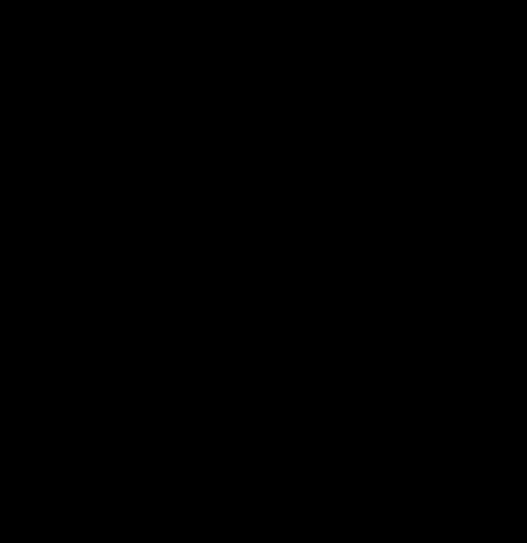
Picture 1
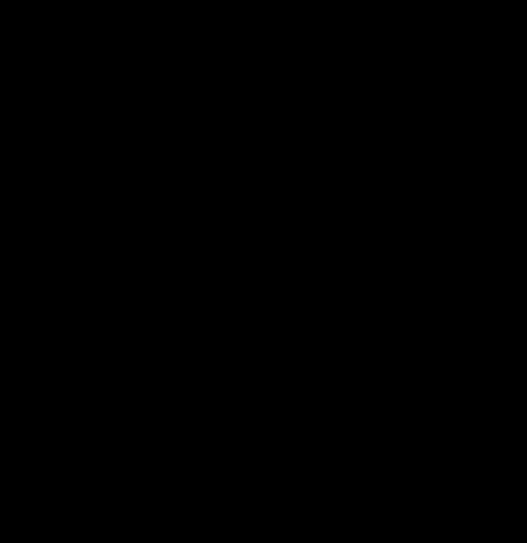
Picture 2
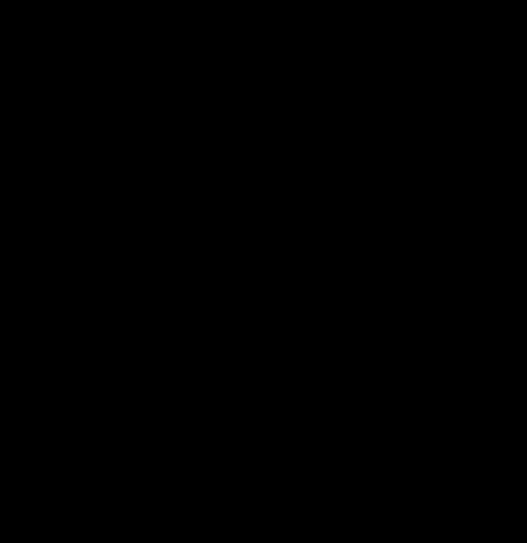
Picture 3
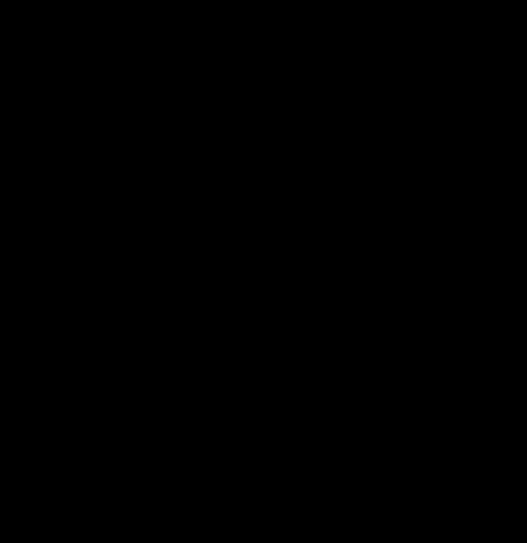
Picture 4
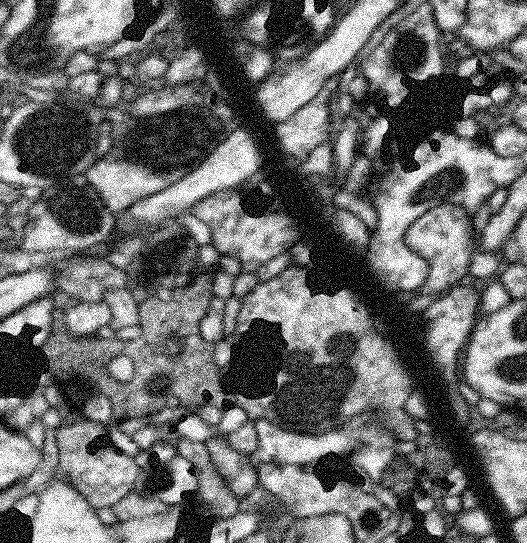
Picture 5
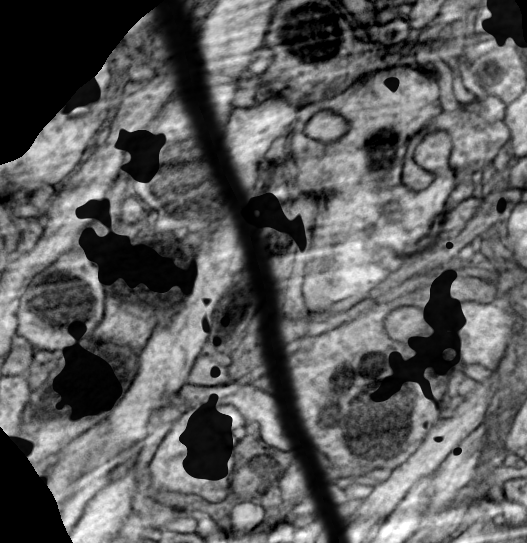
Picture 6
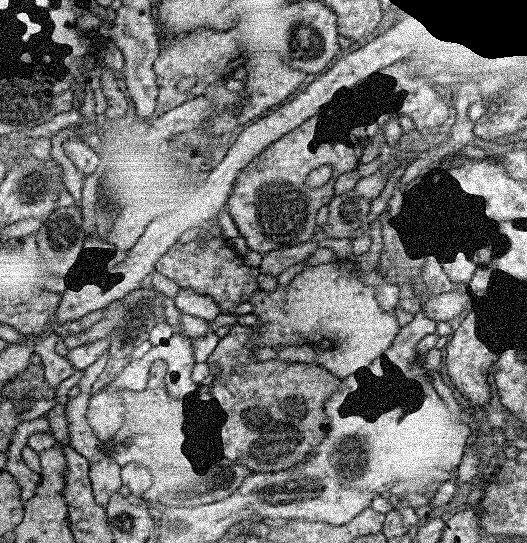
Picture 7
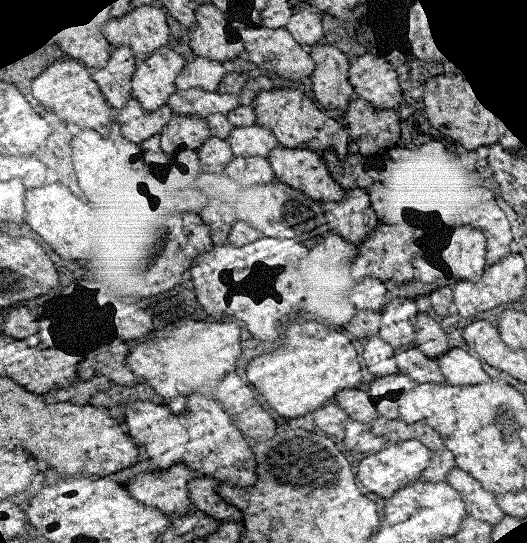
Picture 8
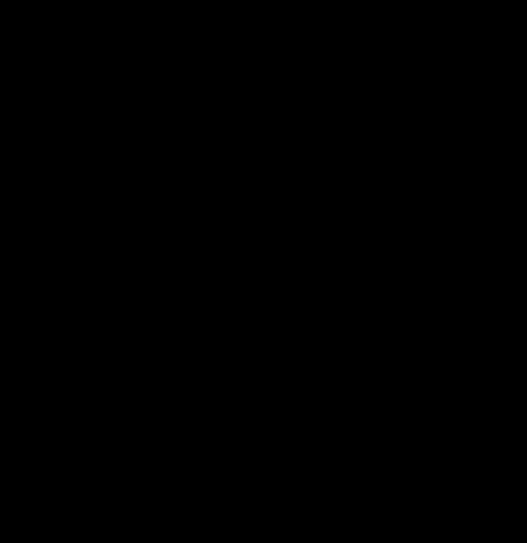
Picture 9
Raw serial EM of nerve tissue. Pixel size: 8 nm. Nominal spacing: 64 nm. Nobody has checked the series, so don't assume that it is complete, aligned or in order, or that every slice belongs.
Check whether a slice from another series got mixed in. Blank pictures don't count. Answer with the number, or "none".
8

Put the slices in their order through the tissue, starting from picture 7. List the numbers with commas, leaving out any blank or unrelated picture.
7, 5, 6

